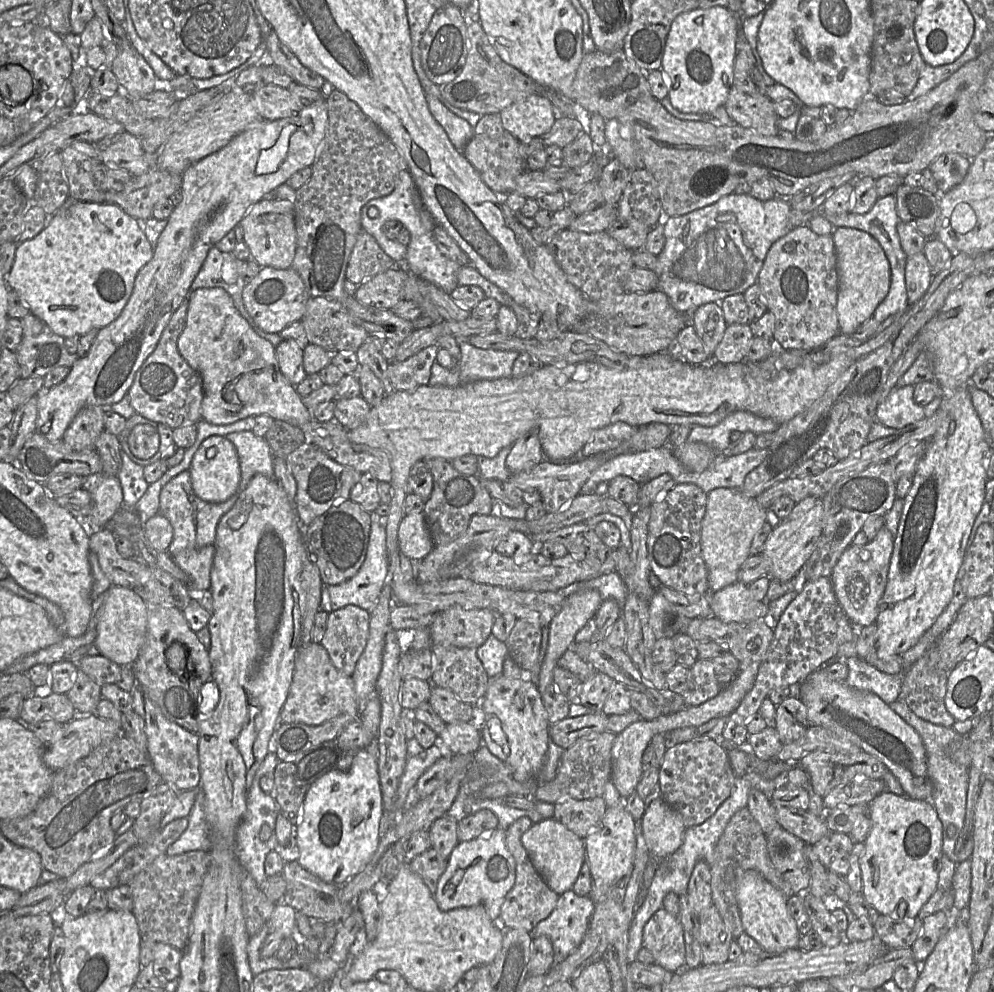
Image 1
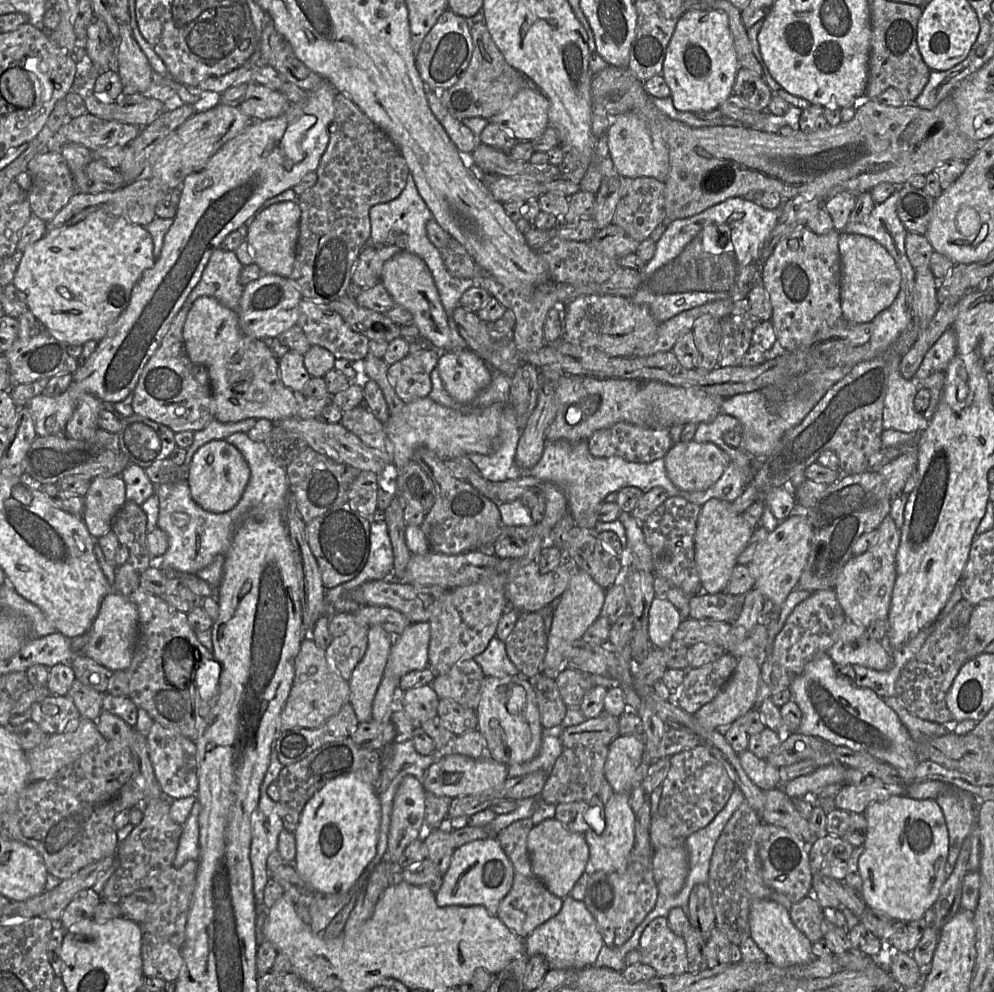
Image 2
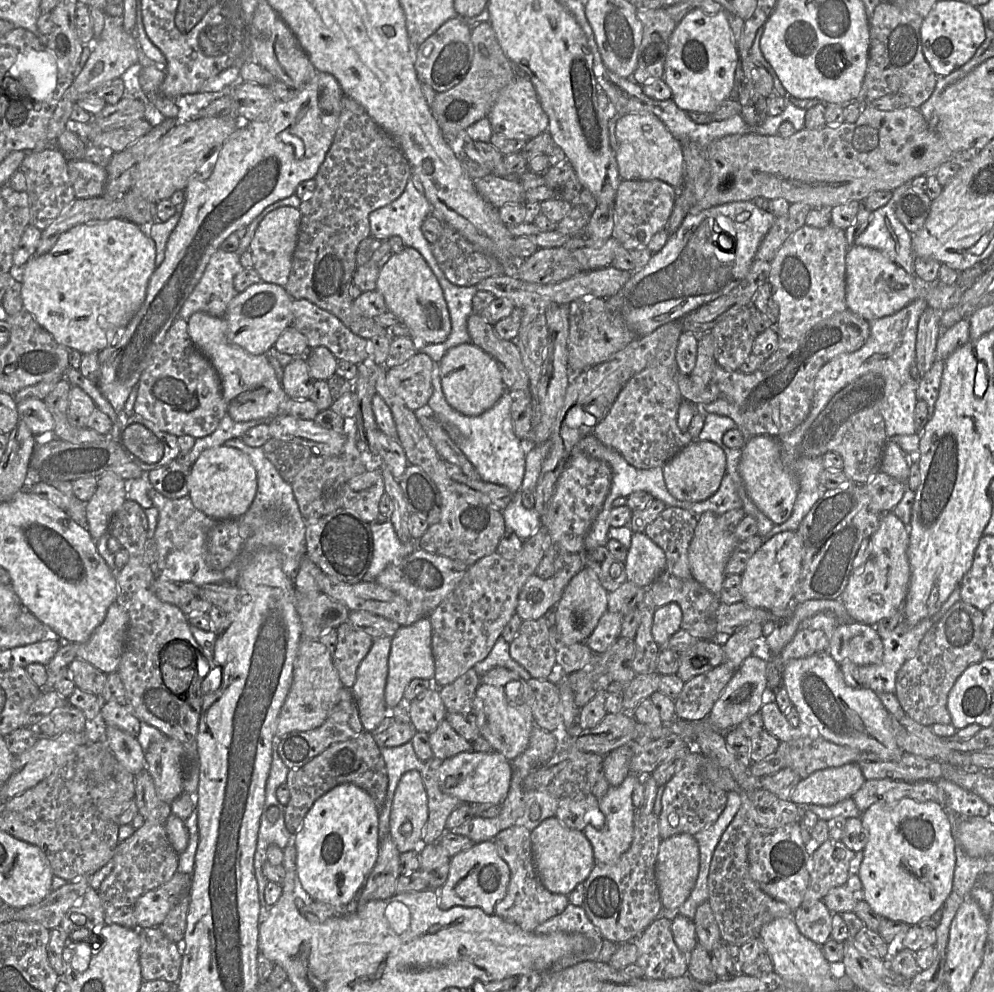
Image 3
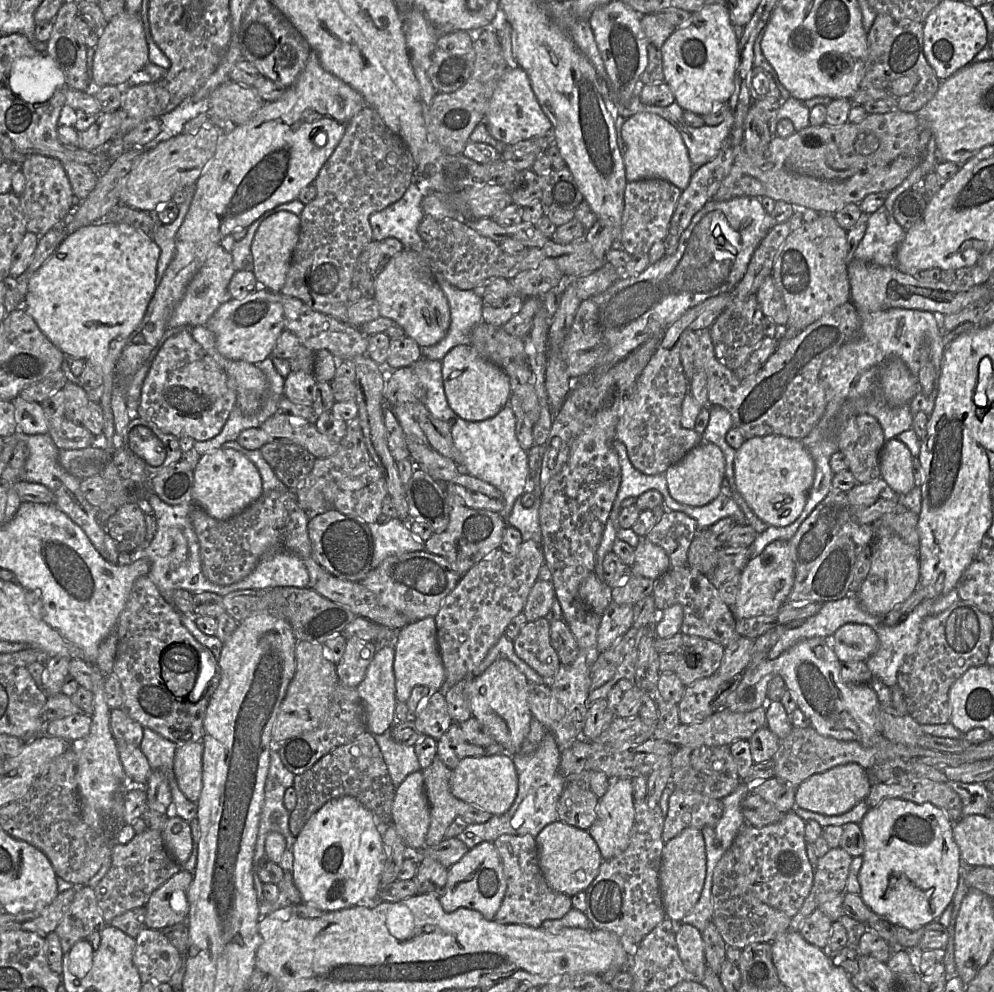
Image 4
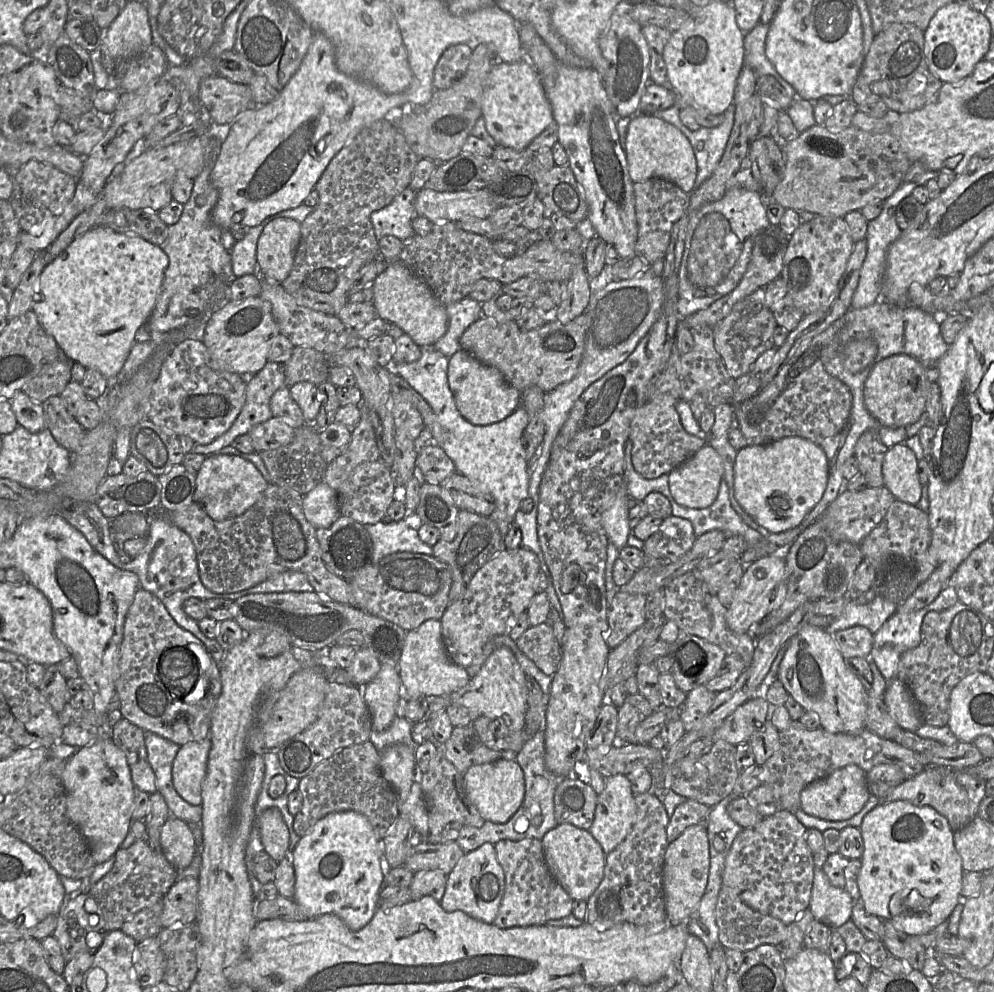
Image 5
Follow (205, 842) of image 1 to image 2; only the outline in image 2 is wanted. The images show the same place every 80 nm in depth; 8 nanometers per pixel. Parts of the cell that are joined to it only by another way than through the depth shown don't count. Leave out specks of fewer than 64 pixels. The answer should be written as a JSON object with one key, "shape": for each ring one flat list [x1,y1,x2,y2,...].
{"shape":[[196,799,187,820,182,825,177,853,173,866,182,867,188,860,198,860,199,857,199,813,201,805]]}

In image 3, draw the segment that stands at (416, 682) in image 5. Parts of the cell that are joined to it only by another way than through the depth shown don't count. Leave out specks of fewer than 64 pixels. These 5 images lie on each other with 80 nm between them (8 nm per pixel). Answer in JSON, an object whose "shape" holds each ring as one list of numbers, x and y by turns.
{"shape":[[424,616,411,625,401,626,392,638,384,693,385,703,388,707,388,716,392,716,392,711,390,710,404,703,404,691,412,679,433,680,434,673,435,665,432,654,431,622,429,616]]}

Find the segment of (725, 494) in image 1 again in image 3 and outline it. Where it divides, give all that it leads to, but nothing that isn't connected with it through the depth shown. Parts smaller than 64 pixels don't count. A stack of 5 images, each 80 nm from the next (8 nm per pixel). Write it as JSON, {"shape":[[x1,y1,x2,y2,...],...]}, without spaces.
{"shape":[[706,511,698,517,688,548,688,562,695,580,719,595,726,578,725,565,739,542,719,525,719,516]]}

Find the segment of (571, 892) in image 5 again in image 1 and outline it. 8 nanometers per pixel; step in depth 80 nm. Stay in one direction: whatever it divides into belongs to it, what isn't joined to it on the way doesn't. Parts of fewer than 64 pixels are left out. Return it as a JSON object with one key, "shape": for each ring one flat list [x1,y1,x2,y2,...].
{"shape":[[548,818,532,824,521,836,521,843,534,868,551,890,560,895,572,889,585,859,583,838,554,818]]}

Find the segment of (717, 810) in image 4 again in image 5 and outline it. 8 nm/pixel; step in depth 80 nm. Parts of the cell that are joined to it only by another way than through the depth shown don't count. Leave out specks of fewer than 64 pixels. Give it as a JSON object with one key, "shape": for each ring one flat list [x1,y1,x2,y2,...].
{"shape":[[691,799,678,805,667,826,668,843,676,840,686,828,708,819,710,812,711,807]]}

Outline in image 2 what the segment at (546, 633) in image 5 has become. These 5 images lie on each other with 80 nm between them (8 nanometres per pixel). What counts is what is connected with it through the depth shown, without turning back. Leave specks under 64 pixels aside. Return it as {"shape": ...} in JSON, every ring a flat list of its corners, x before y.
{"shape":[[539,612,520,613,516,625,505,641,506,652,513,664,531,678,542,673,548,635]]}

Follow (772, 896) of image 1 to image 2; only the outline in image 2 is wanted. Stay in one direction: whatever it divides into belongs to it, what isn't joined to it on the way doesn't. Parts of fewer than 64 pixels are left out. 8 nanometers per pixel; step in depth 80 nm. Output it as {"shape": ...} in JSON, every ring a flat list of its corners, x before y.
{"shape":[[768,899,753,900,749,922,752,939,775,966,803,965,816,958,812,952,812,942,796,928,788,910,781,904]]}

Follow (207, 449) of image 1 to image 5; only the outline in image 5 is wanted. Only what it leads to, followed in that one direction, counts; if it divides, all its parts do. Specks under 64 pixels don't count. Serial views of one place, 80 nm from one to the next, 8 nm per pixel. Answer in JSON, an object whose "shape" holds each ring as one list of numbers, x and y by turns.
{"shape":[[212,454,206,456,196,473,194,502,201,504,213,520,224,521,240,516,251,508,268,485,252,462,237,455]]}

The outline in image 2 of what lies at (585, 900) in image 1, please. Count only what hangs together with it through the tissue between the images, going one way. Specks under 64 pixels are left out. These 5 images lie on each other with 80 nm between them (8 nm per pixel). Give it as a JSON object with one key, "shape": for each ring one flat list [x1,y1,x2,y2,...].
{"shape":[[570,895,563,898,561,910,552,918,536,927,527,937,524,938,524,951,531,957,542,955,551,969,580,970,595,964,602,946,604,945,597,922,586,908,583,900,575,900]]}

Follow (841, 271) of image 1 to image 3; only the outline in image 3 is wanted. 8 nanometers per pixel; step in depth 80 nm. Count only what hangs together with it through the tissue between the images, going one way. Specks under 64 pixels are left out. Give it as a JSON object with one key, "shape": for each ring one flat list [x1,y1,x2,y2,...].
{"shape":[[852,245,846,254,846,306,867,321,892,315,911,302,924,299,940,313,956,306,964,292,958,284,927,283,908,274,885,253,870,247]]}

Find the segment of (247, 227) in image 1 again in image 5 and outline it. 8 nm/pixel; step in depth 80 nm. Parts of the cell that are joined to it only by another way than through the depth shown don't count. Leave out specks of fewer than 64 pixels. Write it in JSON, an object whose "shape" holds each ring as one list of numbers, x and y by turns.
{"shape":[[279,217,263,229,256,248,257,264,263,280,281,284,290,274,301,239,301,223]]}

